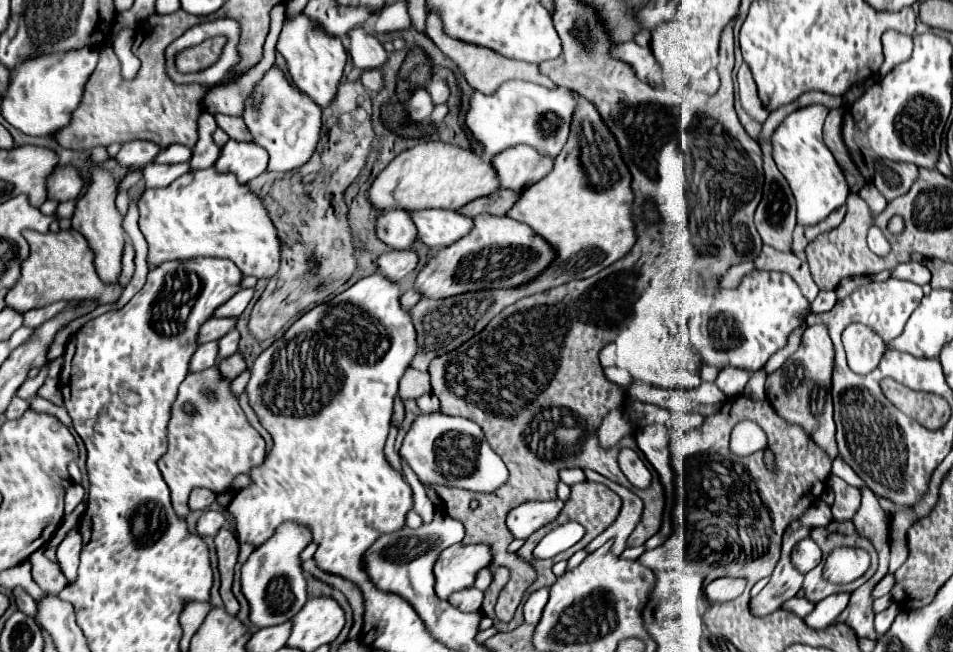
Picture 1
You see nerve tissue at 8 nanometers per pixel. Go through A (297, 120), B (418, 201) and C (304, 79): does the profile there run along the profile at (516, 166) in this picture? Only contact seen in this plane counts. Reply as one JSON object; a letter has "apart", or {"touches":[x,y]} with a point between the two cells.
{"A":"apart","B":{"touches":[494,172]},"C":"apart"}

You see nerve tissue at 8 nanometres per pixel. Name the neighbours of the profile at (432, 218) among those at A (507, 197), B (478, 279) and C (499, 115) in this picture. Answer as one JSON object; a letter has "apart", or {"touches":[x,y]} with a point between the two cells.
{"A":{"touches":[464,215]},"B":{"touches":[457,239]},"C":"apart"}

